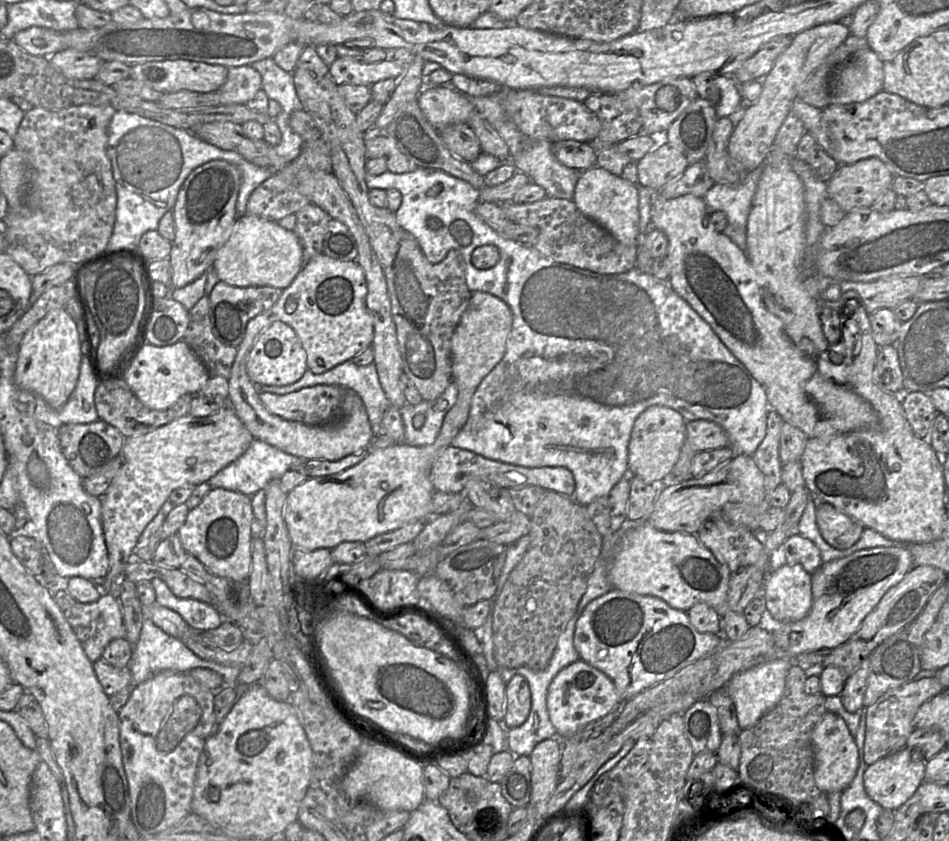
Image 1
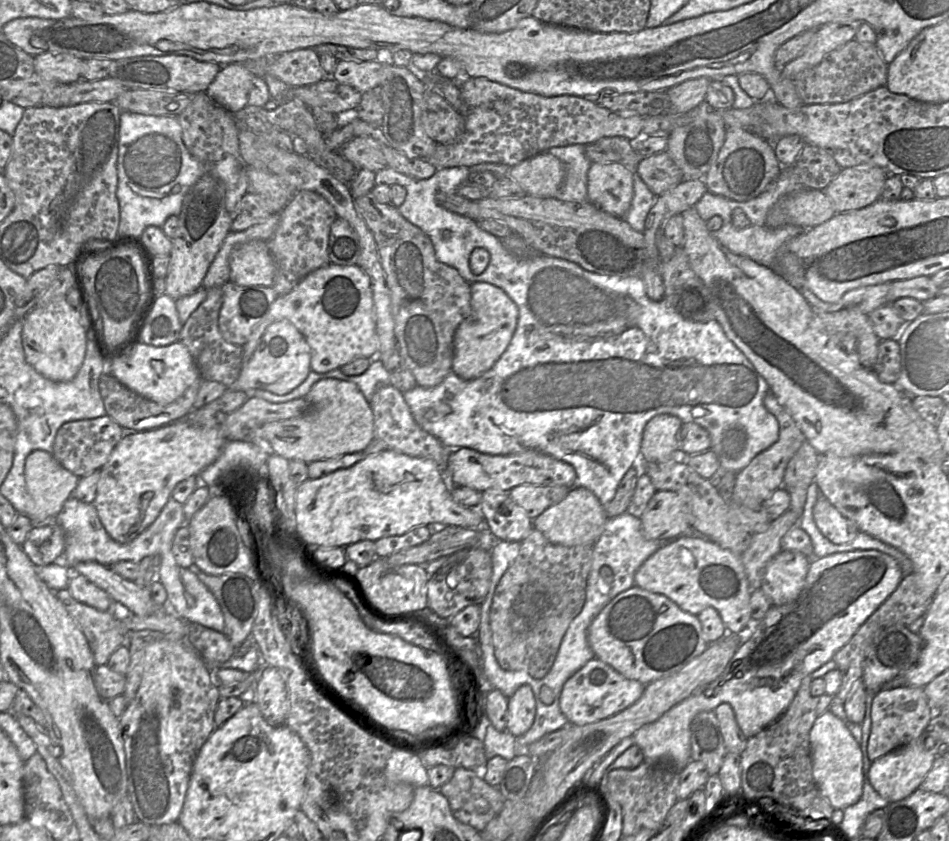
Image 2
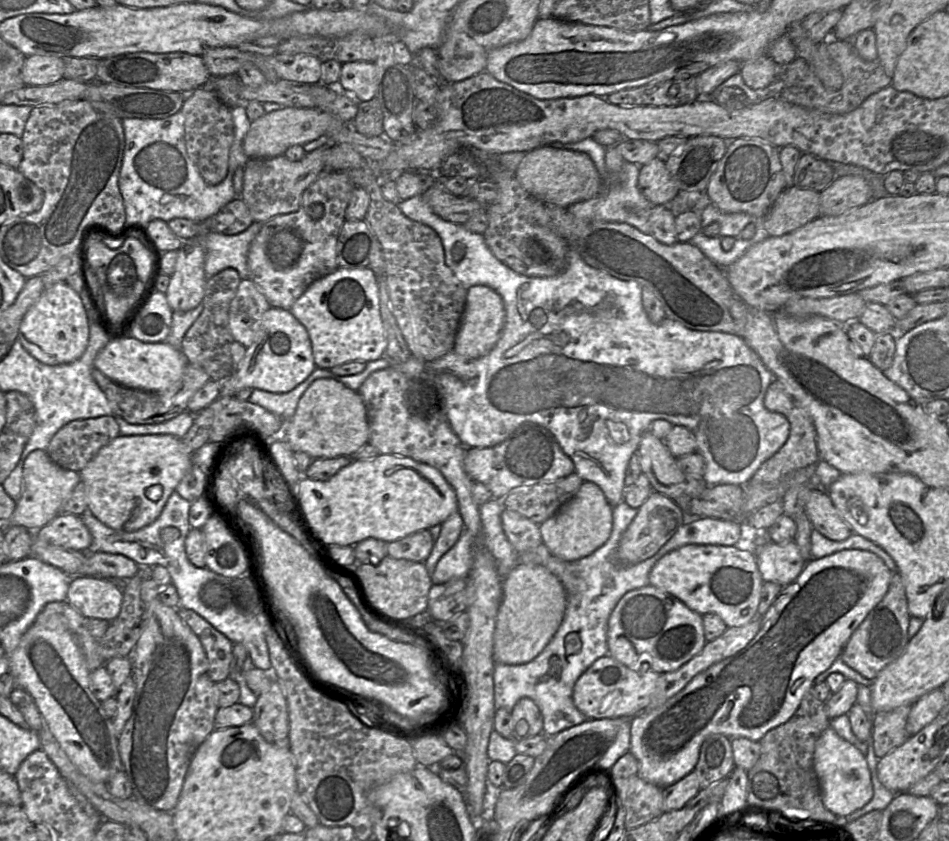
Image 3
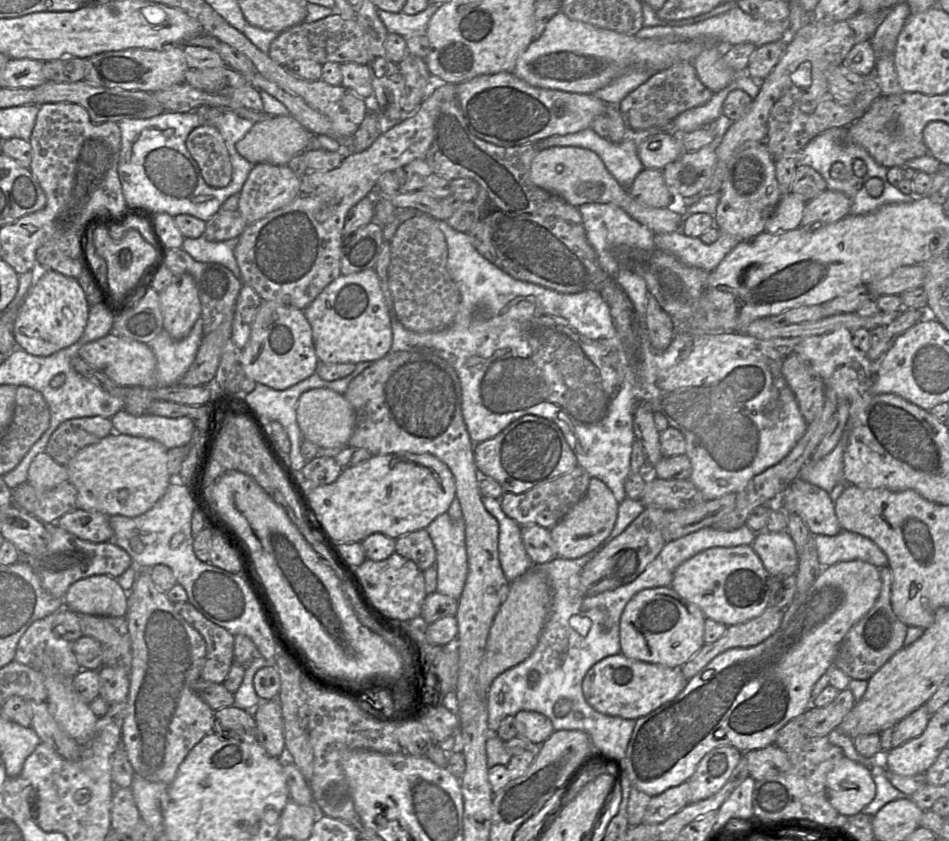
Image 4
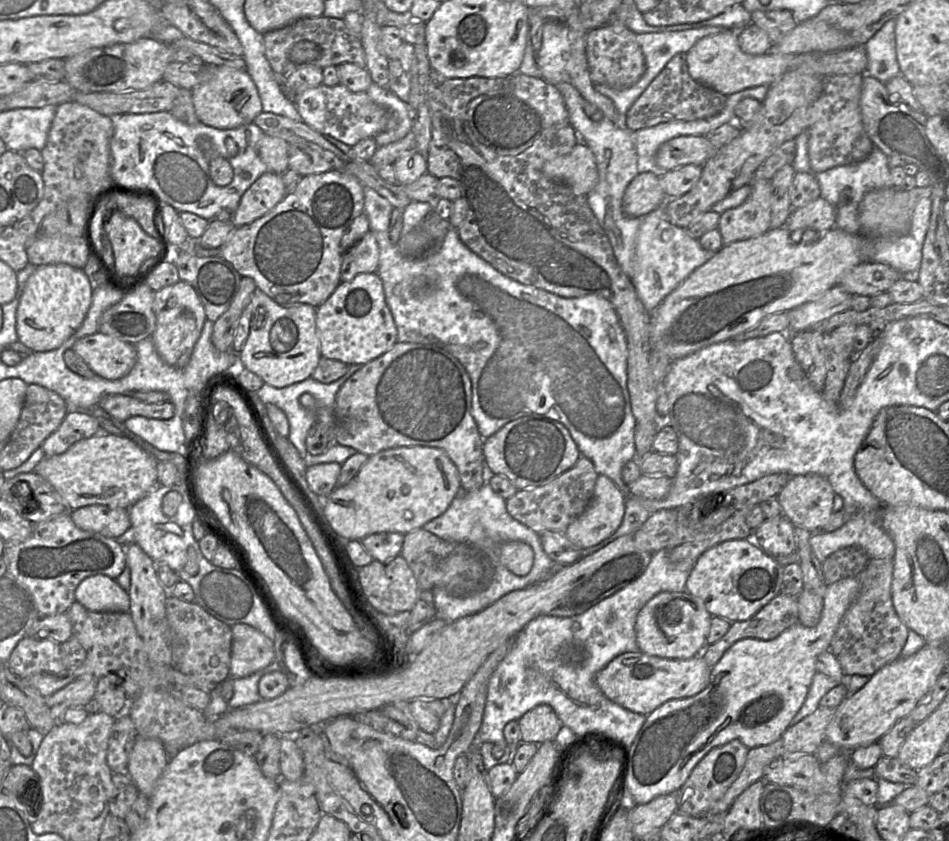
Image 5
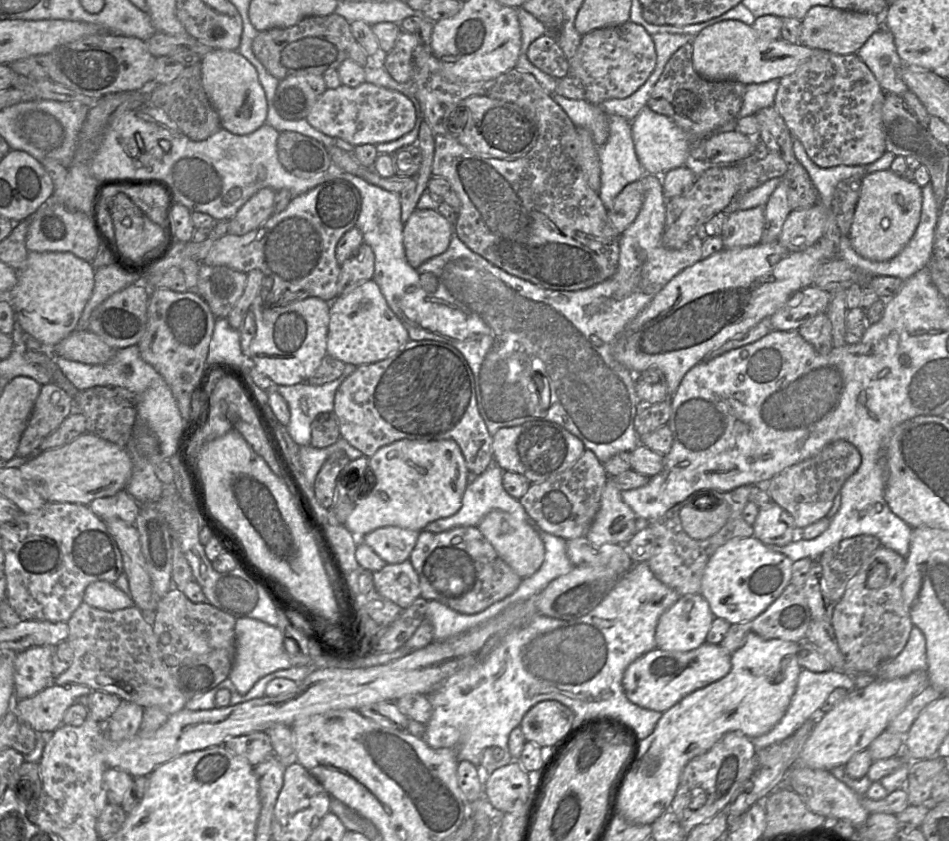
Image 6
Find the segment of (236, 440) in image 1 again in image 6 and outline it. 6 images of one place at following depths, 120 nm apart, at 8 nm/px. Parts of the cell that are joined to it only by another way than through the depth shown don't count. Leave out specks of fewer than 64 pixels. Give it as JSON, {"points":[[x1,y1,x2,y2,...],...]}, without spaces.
{"points":[[84,433,62,447,42,451,36,458,20,466,19,470,36,485,36,493,46,502,89,505,95,499,113,496,124,490,131,478,132,462,125,447]]}

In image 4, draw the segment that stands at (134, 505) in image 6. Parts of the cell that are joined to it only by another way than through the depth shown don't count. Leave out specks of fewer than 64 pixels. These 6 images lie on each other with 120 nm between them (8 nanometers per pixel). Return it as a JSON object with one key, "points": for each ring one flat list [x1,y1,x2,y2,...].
{"points":[[76,509,64,514,56,524,82,540,102,543,113,537,109,517,101,512]]}

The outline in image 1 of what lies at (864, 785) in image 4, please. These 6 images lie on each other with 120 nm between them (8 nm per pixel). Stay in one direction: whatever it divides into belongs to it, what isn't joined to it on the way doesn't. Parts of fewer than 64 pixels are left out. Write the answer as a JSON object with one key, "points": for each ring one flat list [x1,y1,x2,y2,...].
{"points":[[827,711,812,731,812,748,816,786,826,794,844,791,854,779,859,765,858,748,845,721]]}

